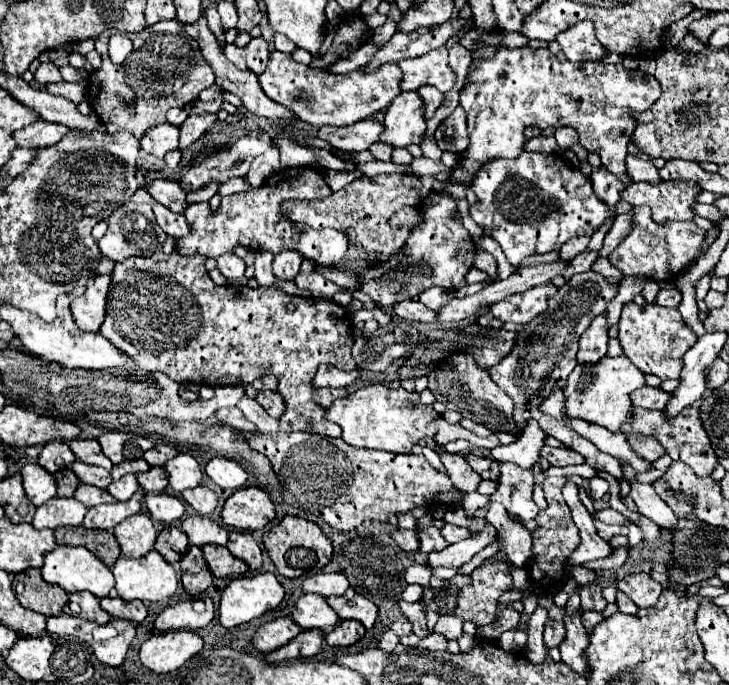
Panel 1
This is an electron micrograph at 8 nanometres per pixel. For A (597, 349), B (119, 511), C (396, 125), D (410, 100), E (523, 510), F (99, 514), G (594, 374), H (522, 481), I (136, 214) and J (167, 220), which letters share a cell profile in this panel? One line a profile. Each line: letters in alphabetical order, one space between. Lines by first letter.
A
B F
C D
E H
G
I
J

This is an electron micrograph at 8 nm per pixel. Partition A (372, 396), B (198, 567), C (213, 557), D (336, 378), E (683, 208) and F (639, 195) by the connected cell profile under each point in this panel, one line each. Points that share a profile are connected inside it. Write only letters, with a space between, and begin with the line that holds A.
A
B
C
D
E F

